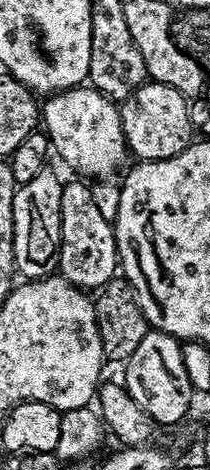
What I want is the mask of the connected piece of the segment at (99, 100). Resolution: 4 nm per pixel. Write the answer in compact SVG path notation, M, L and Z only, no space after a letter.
M89 85L70 87L67 91L51 94L47 103L40 107L40 119L44 124L46 136L50 138L50 146L55 156L59 155L68 166L82 175L91 175L91 180L106 181L118 171L118 166L128 156L126 134L122 124L122 113L119 104Z

